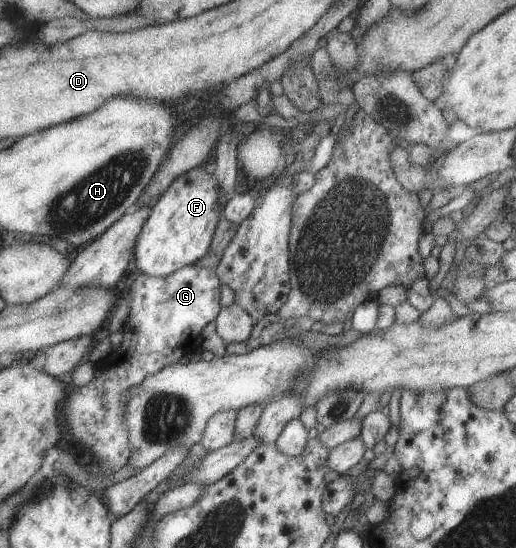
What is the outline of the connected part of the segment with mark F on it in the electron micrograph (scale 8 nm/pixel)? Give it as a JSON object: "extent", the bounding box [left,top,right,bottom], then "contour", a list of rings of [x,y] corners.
{"extent":[135,164,220,276],"contour":[[[204,164],[194,166],[190,171],[186,171],[186,173],[174,178],[157,199],[155,205],[151,207],[142,233],[139,235],[135,249],[135,265],[138,271],[147,276],[167,276],[181,267],[190,266],[195,261],[198,261],[208,251],[220,215],[219,185],[210,168],[205,168]]]}

